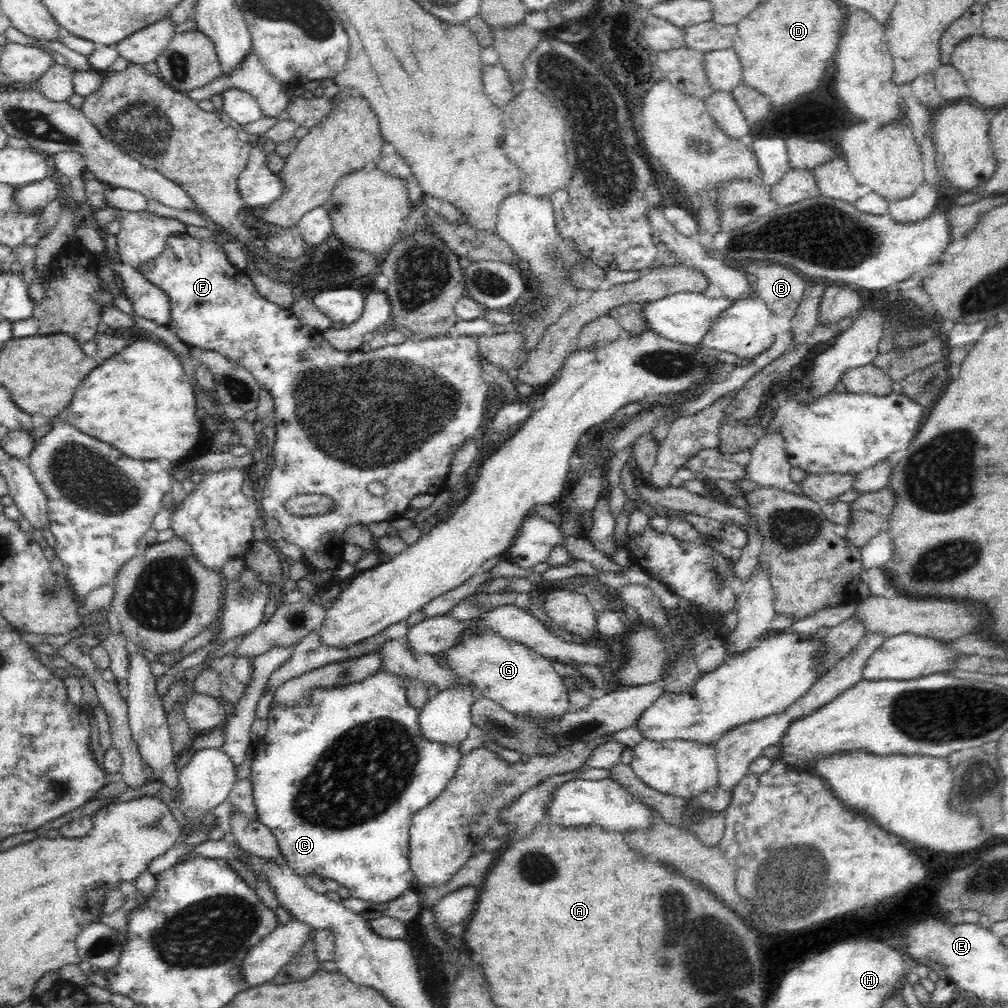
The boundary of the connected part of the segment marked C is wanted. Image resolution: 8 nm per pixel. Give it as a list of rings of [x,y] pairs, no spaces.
[[[379,669],[374,676],[364,678],[362,682],[352,682],[346,686],[332,686],[332,688],[314,688],[310,692],[312,702],[310,706],[278,706],[269,710],[268,728],[264,738],[254,744],[254,755],[249,776],[253,787],[253,799],[256,804],[257,821],[262,822],[276,835],[280,853],[286,857],[286,865],[292,868],[296,874],[318,875],[318,877],[331,878],[340,886],[348,888],[352,897],[364,899],[372,903],[388,902],[398,898],[405,890],[416,887],[414,873],[410,868],[410,824],[412,818],[420,810],[429,806],[432,800],[450,784],[454,778],[458,764],[462,760],[460,753],[461,744],[439,744],[424,738],[418,716],[421,710],[417,710],[408,703],[407,688],[404,679]]]

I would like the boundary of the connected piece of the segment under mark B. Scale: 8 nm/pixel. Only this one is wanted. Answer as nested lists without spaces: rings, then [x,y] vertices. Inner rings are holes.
[[[759,262],[756,268],[756,292],[766,303],[773,315],[792,318],[800,306],[800,301],[806,294],[805,290],[811,285],[804,275],[790,266],[774,262]]]

